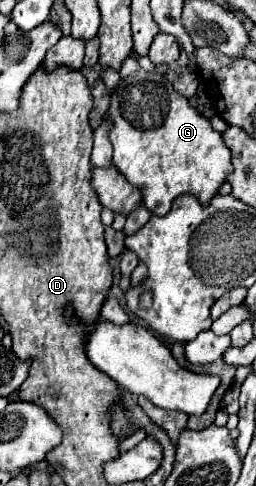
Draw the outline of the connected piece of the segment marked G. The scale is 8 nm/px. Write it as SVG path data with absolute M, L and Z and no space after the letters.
M139 70L121 78L117 88L111 90L111 104L103 116L109 124L109 140L113 144L113 164L117 170L141 190L147 210L155 216L169 212L171 202L181 194L193 194L201 204L207 204L215 194L219 184L225 182L227 172L231 172L231 152L223 144L219 132L211 128L211 122L189 106L189 100L175 92L173 84L161 70Z

